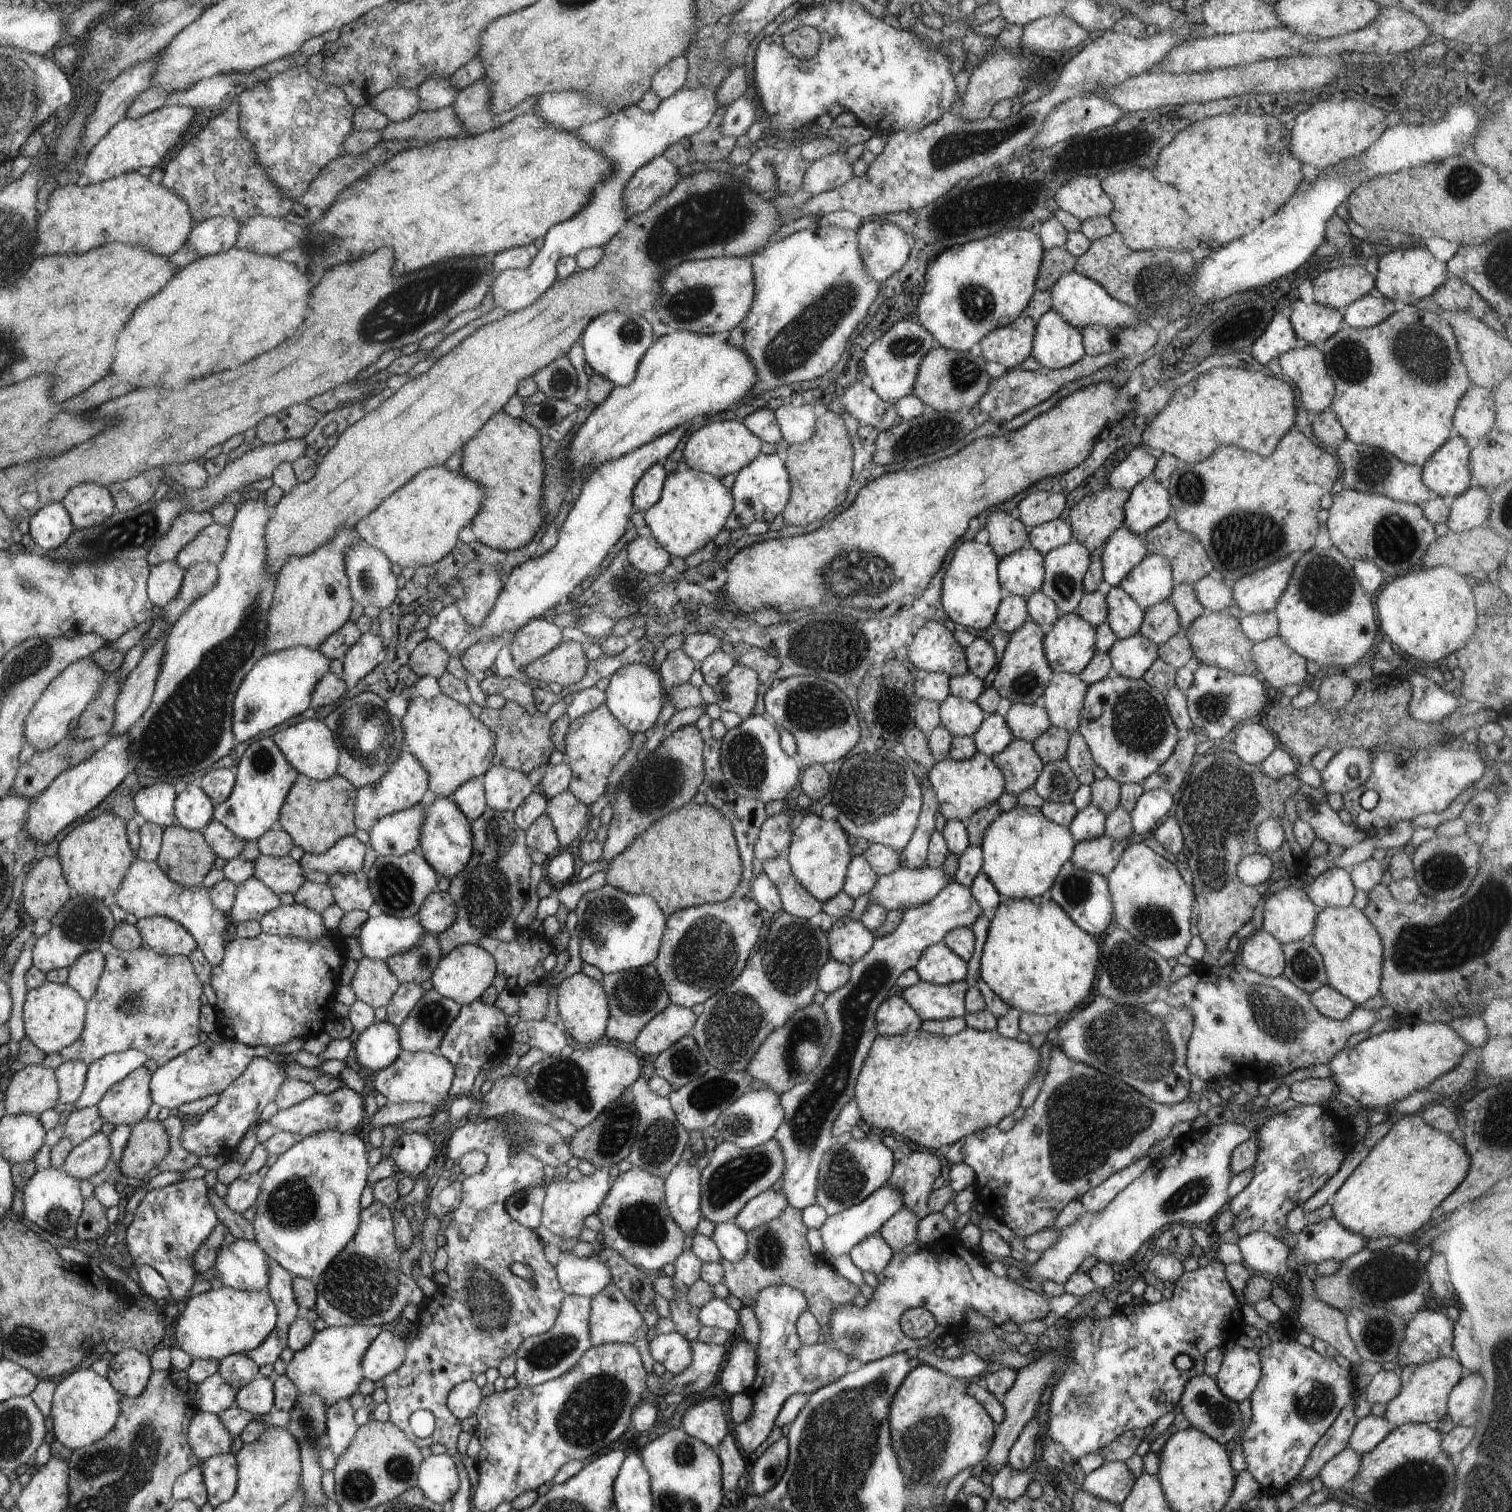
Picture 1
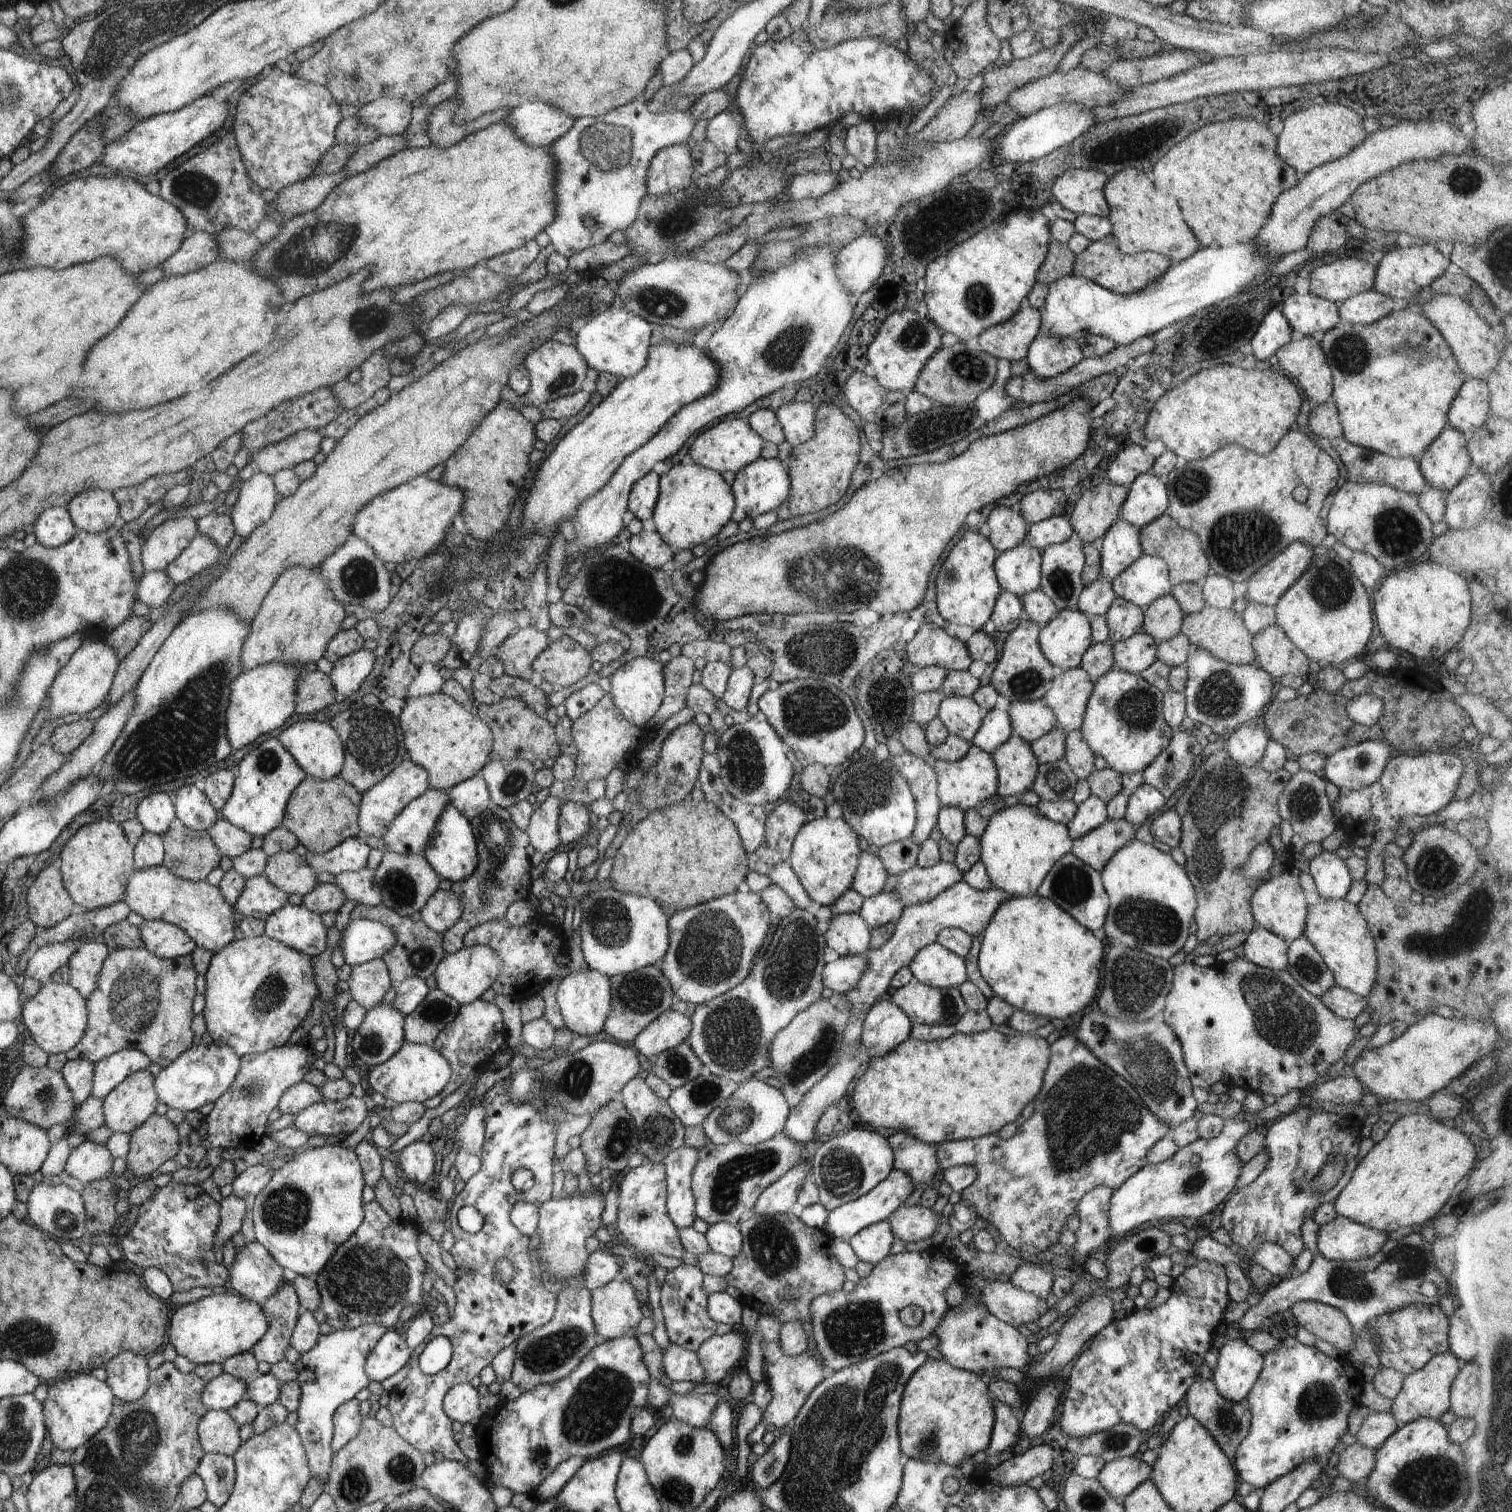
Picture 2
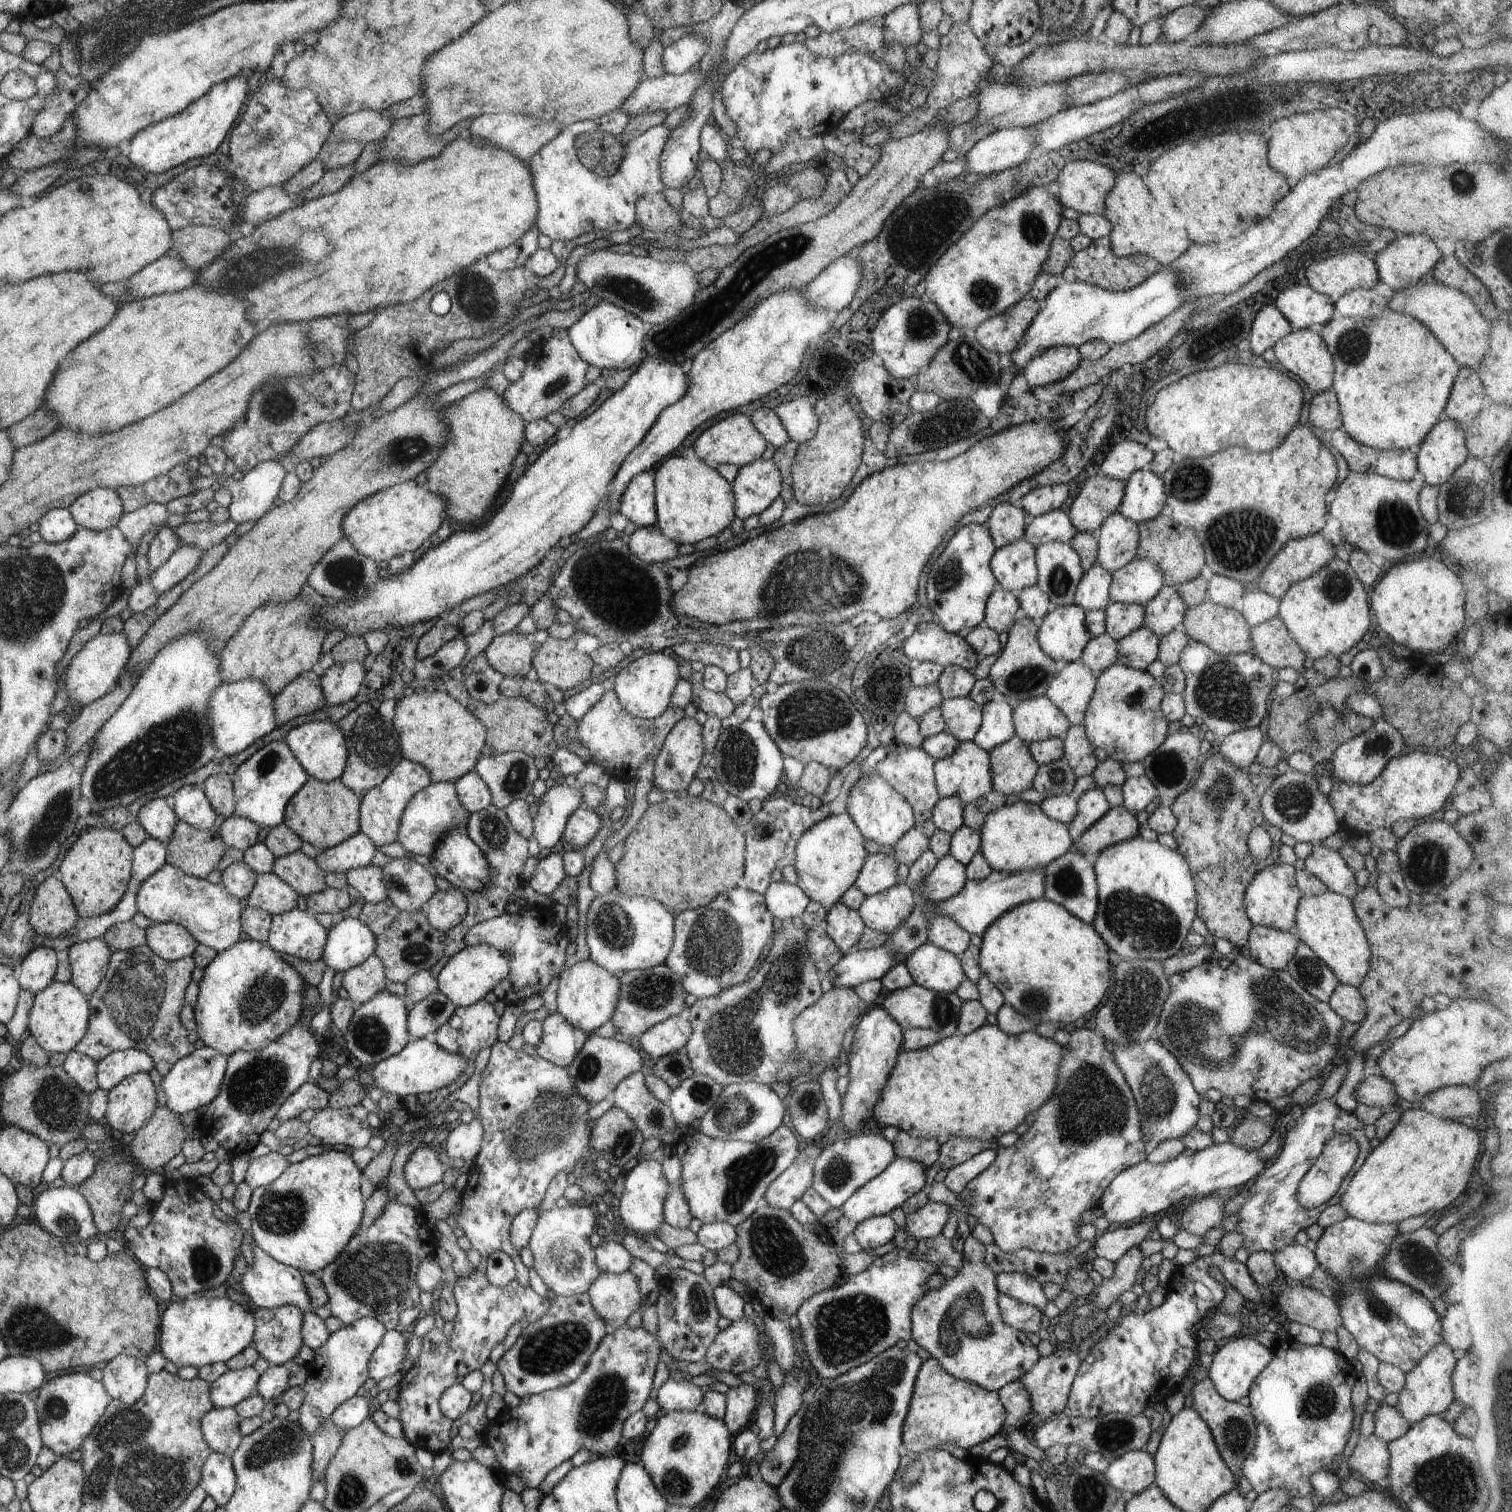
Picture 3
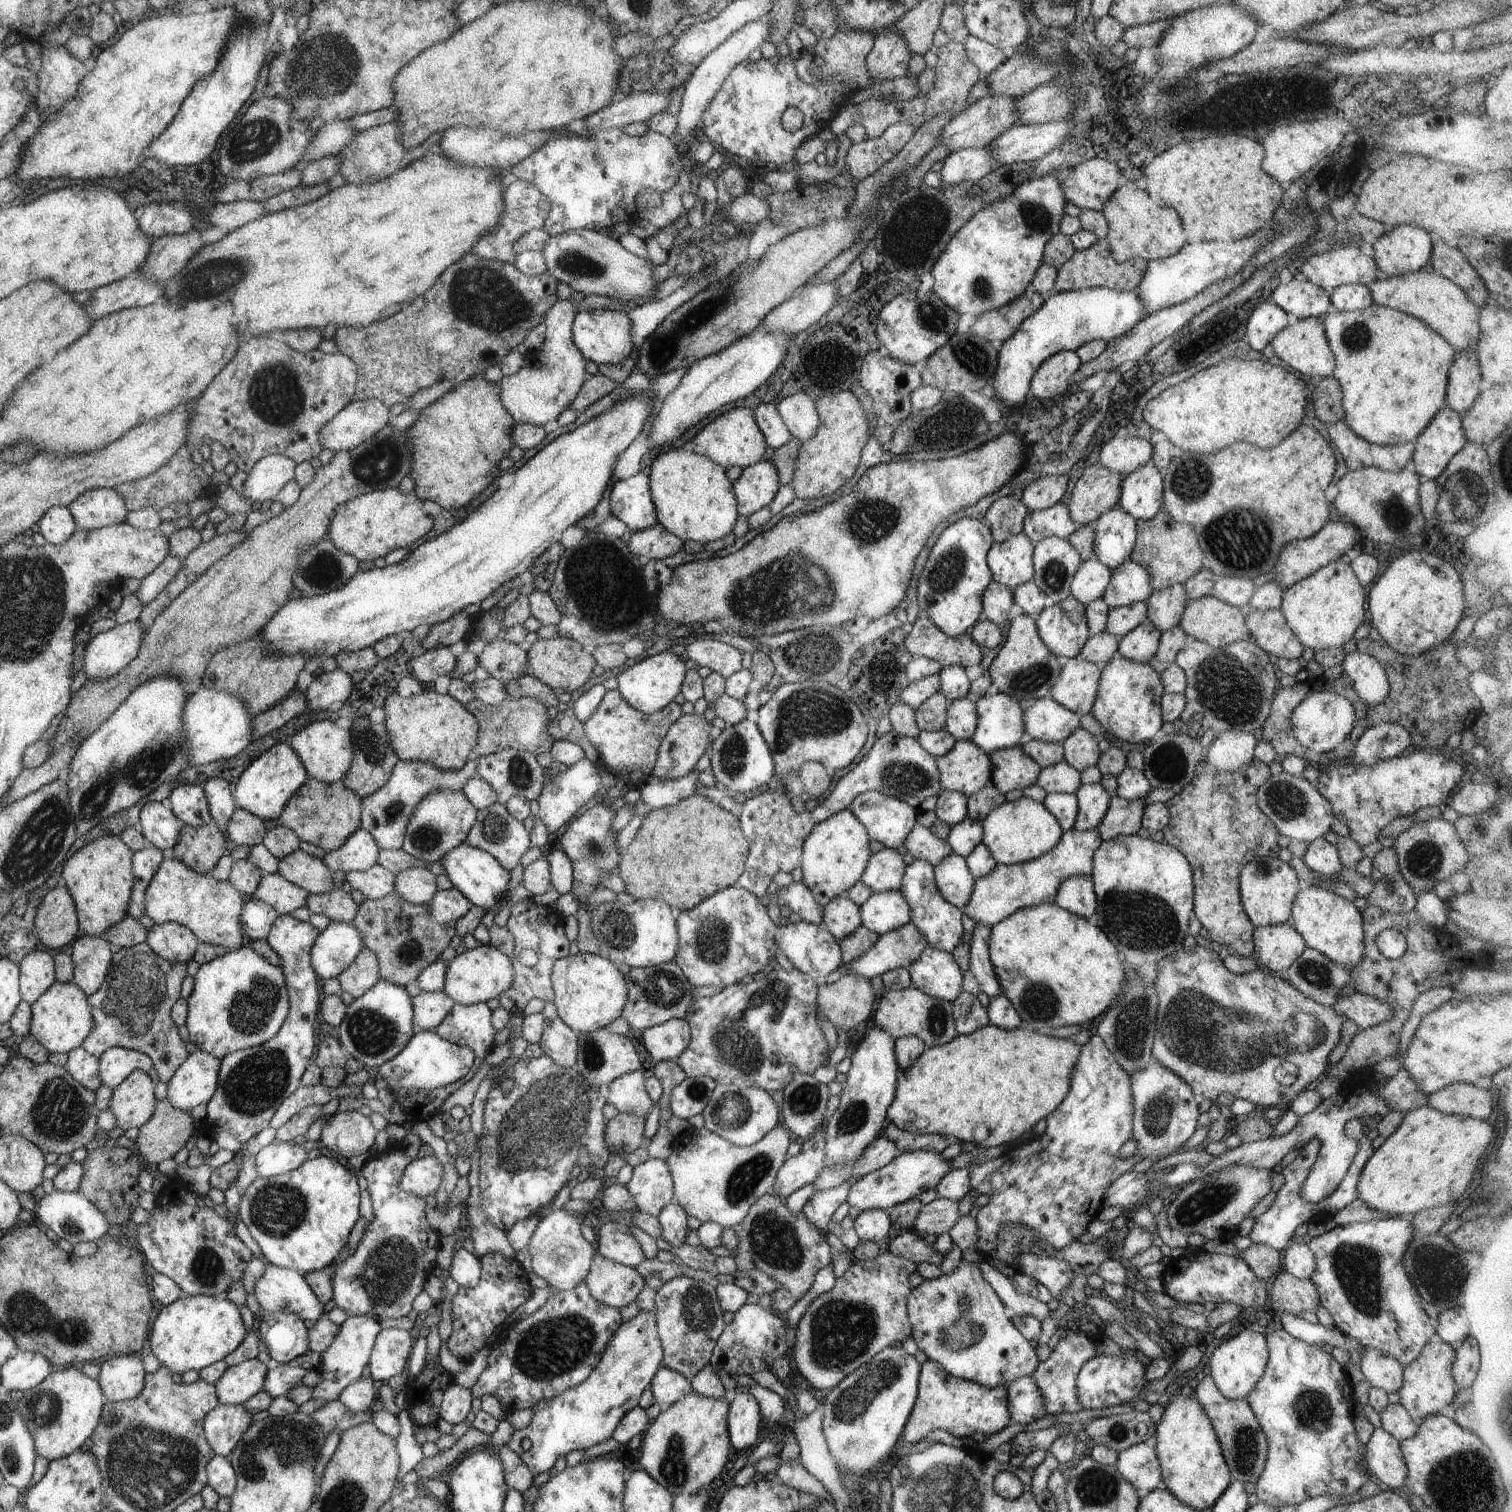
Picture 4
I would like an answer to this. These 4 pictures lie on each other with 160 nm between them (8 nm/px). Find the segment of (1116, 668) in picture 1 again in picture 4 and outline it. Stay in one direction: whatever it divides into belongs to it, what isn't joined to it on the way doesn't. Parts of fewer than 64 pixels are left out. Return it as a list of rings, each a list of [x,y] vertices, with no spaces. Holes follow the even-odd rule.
[[[1146,622],[1119,639],[1118,655],[1134,662],[1150,662],[1157,651],[1161,630]]]

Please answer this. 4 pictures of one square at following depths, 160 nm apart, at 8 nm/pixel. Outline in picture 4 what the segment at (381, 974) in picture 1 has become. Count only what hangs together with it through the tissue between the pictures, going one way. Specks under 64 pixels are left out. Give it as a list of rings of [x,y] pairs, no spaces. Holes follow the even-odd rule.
[[[363,948],[352,965],[337,976],[344,992],[354,998],[362,997],[368,989],[372,989],[382,980],[380,960],[369,948]]]

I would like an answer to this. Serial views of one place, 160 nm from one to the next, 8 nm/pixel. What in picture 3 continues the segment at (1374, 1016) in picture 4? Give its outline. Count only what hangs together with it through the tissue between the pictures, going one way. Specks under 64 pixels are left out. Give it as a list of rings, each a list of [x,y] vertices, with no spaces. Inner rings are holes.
[[[1339,983],[1331,994],[1328,1003],[1340,1018],[1352,1022],[1352,1024],[1361,1023],[1367,1013],[1367,1006],[1362,993],[1350,985]]]

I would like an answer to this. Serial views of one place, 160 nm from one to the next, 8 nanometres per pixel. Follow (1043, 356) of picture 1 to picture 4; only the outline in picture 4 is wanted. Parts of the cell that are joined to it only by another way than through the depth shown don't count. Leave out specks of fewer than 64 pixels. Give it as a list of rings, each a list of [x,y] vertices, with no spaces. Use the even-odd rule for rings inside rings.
[[[1060,351],[1047,358],[1031,378],[1030,398],[1045,402],[1070,393],[1076,388],[1072,382],[1072,374],[1082,363],[1075,351]]]

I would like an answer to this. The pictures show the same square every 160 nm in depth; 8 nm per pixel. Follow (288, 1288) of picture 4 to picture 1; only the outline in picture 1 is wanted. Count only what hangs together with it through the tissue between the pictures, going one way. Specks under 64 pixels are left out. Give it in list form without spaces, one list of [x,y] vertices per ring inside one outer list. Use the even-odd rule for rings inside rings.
[[[235,1239],[230,1246],[221,1246],[215,1265],[224,1287],[239,1291],[269,1290],[270,1258],[255,1241]]]

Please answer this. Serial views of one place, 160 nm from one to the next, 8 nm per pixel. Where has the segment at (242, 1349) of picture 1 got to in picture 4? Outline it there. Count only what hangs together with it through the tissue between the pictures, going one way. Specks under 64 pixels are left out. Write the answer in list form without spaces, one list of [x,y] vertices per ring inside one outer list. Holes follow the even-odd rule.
[[[194,1295],[179,1298],[158,1314],[150,1333],[149,1352],[159,1358],[161,1366],[183,1375],[191,1370],[205,1369],[236,1350],[244,1340],[244,1326],[238,1308],[228,1300],[214,1300],[210,1295]]]

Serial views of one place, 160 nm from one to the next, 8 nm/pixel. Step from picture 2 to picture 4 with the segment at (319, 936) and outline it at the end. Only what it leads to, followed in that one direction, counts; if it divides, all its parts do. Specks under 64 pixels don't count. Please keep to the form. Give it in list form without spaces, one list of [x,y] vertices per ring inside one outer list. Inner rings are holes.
[[[278,915],[265,938],[269,947],[280,957],[279,966],[288,984],[289,1014],[281,1029],[269,1041],[257,1047],[240,1049],[221,1059],[220,1084],[212,1100],[206,1104],[210,1130],[219,1148],[236,1154],[248,1138],[262,1132],[278,1108],[296,1092],[300,1086],[300,1076],[312,1063],[316,1052],[314,1020],[318,1016],[318,1006],[321,1006],[312,948],[320,934],[314,926],[310,926],[310,921]]]

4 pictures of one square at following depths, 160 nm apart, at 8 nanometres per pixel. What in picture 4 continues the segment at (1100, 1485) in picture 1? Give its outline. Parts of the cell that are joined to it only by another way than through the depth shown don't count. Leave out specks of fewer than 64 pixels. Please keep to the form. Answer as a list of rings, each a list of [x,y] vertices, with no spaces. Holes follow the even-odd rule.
[[[1150,1441],[1121,1450],[1115,1465],[1137,1490],[1140,1499],[1150,1494],[1163,1480],[1159,1458]]]

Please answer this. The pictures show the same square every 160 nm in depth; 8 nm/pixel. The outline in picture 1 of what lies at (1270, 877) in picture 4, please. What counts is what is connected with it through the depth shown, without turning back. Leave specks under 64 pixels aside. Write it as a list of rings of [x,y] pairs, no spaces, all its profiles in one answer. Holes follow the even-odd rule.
[[[1288,885],[1264,899],[1263,929],[1269,932],[1282,945],[1302,940],[1311,935],[1320,909],[1308,898],[1306,891],[1296,885]]]

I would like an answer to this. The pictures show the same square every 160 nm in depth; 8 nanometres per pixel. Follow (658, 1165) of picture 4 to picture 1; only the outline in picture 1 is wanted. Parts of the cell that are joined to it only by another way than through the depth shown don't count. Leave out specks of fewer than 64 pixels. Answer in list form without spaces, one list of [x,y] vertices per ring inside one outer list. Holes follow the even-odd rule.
[[[633,1166],[626,1172],[617,1172],[613,1188],[597,1215],[603,1224],[605,1246],[612,1247],[638,1268],[662,1271],[665,1264],[676,1261],[684,1250],[685,1233],[669,1213],[664,1178],[643,1168]]]

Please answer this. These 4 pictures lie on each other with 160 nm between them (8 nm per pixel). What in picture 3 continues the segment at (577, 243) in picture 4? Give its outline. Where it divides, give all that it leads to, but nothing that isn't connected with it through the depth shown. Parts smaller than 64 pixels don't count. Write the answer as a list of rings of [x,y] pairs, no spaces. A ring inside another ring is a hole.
[[[607,248],[586,252],[580,258],[577,279],[584,283],[588,297],[599,296],[600,300],[637,315],[649,326],[669,322],[690,306],[703,289],[698,282],[698,272],[688,265],[676,261],[663,263],[649,256],[635,256],[632,253],[620,254]]]

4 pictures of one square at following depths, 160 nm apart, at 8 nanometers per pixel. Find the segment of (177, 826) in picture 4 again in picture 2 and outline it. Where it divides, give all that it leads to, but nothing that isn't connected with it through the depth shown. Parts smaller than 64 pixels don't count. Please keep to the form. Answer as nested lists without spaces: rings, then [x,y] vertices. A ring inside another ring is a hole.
[[[150,794],[136,806],[136,819],[145,832],[163,835],[176,817],[176,807],[170,794]]]

